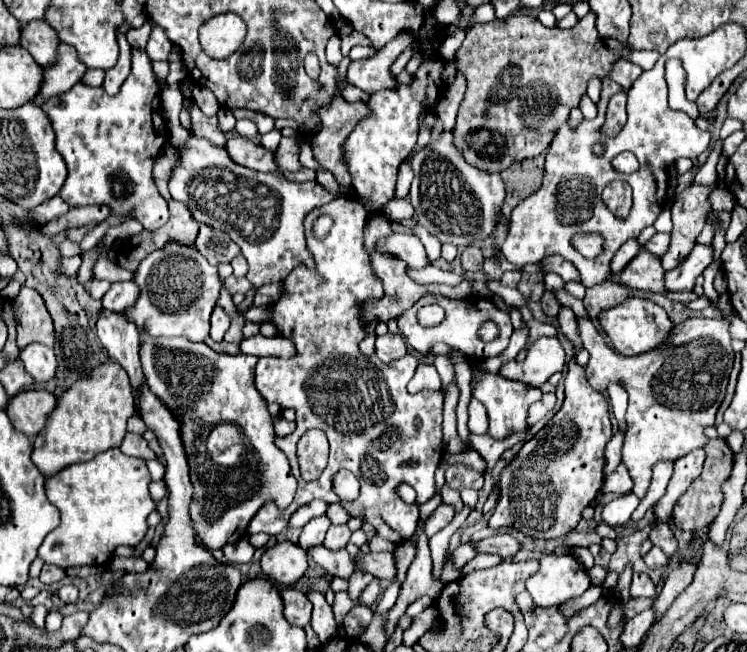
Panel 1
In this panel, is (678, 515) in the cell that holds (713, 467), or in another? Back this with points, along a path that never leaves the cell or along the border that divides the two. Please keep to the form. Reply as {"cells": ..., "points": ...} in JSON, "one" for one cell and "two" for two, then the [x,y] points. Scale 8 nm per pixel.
{"cells":"one","points":[[697,491]]}

